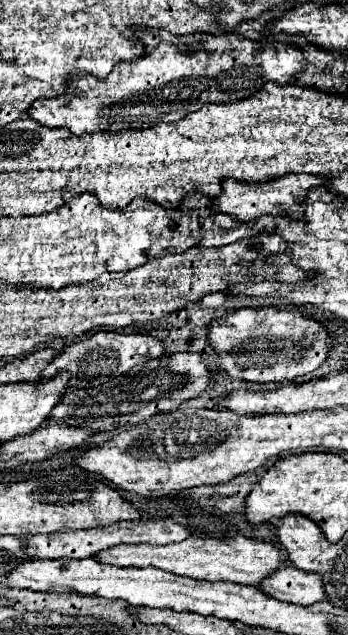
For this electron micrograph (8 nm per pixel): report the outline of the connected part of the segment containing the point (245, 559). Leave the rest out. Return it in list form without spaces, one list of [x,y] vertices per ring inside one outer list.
[[[242,534],[236,536],[224,536],[224,538],[200,538],[192,536],[184,542],[166,544],[166,546],[150,546],[150,544],[138,544],[138,546],[112,546],[104,552],[98,552],[94,558],[102,560],[104,564],[112,566],[154,566],[178,576],[188,576],[196,580],[208,580],[208,582],[236,582],[236,584],[248,584],[258,586],[264,578],[272,576],[276,570],[286,566],[288,558],[282,556],[282,552],[272,542],[260,542],[254,538],[246,538]]]

